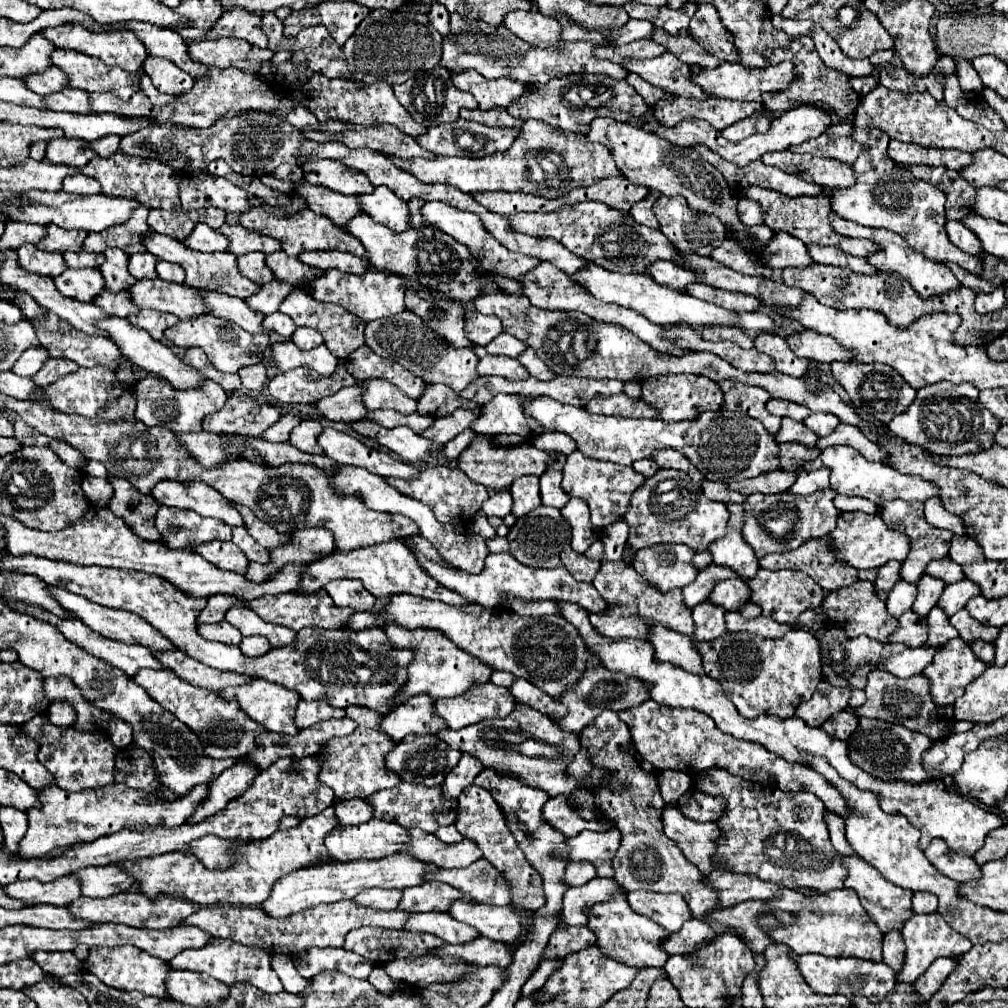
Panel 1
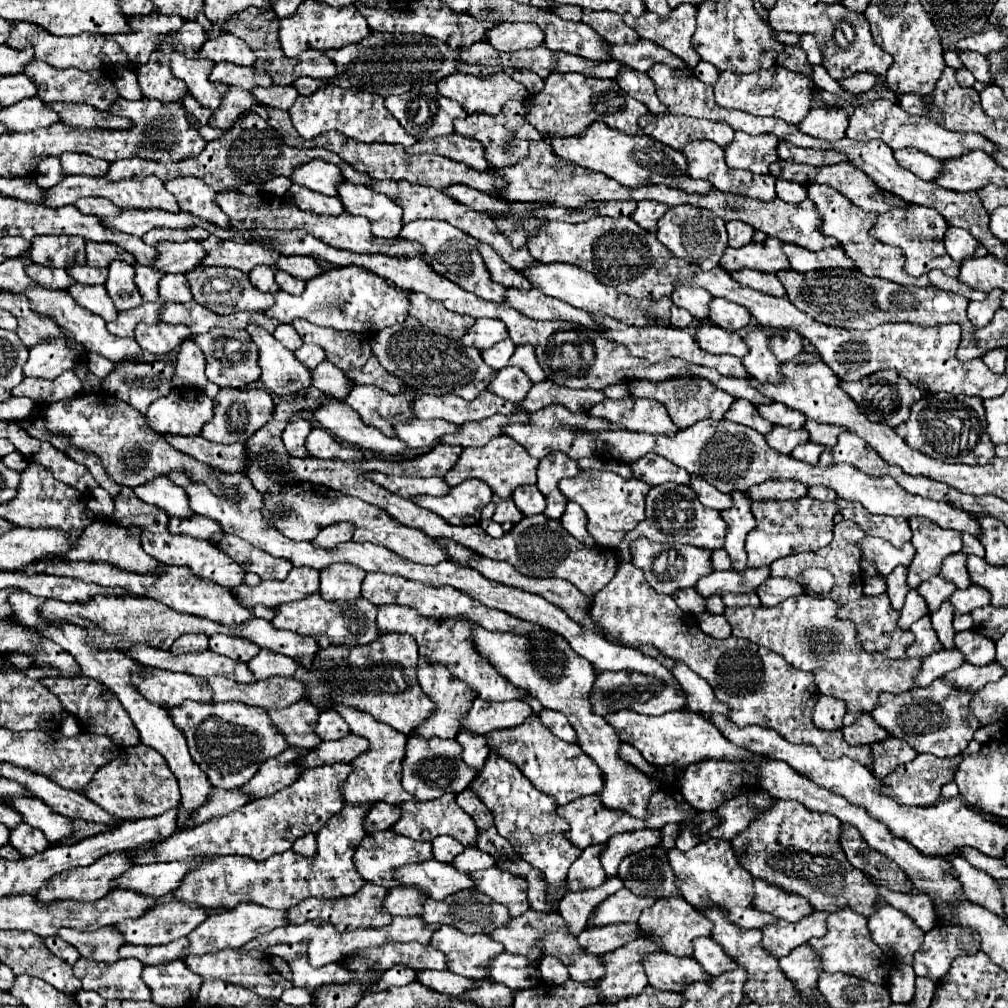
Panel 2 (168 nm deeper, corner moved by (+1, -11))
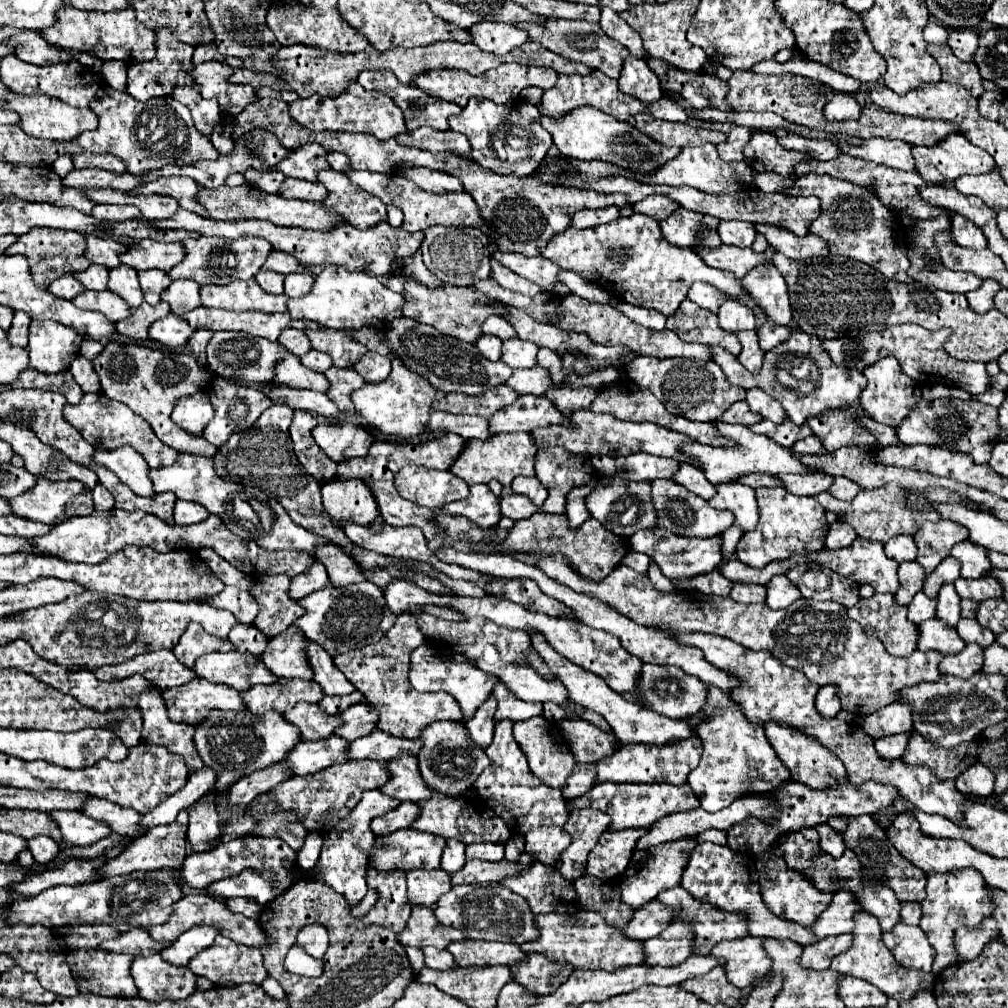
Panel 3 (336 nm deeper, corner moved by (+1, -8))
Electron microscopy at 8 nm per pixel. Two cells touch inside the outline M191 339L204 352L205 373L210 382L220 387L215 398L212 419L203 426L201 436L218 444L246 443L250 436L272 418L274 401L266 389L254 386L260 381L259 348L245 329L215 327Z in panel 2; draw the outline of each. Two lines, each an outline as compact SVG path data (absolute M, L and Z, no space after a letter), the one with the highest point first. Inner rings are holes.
M215 327L191 339L204 352L205 373L210 382L220 388L247 388L260 381L261 368L258 365L259 348L245 329Z
M255 386L247 388L220 388L218 394L213 398L214 414L212 419L203 426L201 436L210 442L218 444L234 444L236 442L246 443L250 436L268 423L272 418L274 401L272 395L266 389Z

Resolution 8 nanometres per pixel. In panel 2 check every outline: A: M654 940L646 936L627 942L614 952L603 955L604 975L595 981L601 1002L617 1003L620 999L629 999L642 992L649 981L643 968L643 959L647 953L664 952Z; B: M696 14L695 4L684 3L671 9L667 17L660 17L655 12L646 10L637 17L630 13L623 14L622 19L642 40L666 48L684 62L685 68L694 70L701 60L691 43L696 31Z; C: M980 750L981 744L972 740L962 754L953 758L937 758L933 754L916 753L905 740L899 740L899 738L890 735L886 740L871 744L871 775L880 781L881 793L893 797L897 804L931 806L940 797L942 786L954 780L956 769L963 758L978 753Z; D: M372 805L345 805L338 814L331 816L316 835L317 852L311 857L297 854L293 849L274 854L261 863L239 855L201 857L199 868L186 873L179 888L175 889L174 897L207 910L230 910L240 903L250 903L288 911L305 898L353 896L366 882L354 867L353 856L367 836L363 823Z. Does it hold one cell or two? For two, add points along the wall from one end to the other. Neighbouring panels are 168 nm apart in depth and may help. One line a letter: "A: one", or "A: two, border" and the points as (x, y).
A: one
B: one
C: two, border (917, 753), (910, 761), (902, 763), (880, 781)
D: one

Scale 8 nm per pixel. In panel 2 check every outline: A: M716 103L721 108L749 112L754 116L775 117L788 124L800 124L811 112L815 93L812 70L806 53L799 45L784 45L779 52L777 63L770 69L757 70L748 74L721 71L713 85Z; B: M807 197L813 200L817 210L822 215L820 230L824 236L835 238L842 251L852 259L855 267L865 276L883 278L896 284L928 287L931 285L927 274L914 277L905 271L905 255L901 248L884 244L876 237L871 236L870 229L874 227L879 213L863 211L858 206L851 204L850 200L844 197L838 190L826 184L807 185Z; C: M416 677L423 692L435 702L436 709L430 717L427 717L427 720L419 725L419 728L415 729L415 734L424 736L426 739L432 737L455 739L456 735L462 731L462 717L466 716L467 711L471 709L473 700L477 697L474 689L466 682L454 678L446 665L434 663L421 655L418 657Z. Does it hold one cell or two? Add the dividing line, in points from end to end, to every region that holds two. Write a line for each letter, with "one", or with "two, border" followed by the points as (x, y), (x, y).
A: two, border (776, 63), (794, 71), (800, 71), (811, 78)
B: one
C: one

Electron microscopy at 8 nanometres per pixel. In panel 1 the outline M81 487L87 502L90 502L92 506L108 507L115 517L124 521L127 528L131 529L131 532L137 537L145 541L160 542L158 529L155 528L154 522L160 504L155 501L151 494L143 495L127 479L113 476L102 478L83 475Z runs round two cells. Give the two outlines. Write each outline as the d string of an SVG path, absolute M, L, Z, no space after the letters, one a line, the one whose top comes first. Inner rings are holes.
M83 475L81 487L87 502L92 506L108 507L114 495L110 476L102 478Z
M110 476L114 495L109 502L109 510L127 524L137 537L145 541L160 542L155 528L155 514L160 504L152 495L143 495L127 479Z

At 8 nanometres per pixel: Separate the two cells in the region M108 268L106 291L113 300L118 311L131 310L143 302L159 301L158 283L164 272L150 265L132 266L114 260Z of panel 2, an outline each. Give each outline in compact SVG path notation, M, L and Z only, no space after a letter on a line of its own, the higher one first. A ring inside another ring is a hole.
M114 260L108 268L106 291L118 311L131 310L142 305L143 298L135 284L135 266Z
M135 265L135 284L140 291L143 302L159 301L158 283L164 277L164 272L152 268L150 265Z

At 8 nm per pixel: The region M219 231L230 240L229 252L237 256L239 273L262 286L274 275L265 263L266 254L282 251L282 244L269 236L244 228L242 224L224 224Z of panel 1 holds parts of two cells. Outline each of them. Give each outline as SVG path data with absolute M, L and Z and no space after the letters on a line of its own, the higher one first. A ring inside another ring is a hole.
M224 224L219 231L228 237L230 240L229 252L236 256L251 252L270 254L282 251L282 244L279 240L246 229L242 224Z
M261 252L245 253L245 255L238 255L236 265L239 273L243 277L247 277L262 286L265 283L273 281L274 275L271 269L269 269L265 263L266 254Z

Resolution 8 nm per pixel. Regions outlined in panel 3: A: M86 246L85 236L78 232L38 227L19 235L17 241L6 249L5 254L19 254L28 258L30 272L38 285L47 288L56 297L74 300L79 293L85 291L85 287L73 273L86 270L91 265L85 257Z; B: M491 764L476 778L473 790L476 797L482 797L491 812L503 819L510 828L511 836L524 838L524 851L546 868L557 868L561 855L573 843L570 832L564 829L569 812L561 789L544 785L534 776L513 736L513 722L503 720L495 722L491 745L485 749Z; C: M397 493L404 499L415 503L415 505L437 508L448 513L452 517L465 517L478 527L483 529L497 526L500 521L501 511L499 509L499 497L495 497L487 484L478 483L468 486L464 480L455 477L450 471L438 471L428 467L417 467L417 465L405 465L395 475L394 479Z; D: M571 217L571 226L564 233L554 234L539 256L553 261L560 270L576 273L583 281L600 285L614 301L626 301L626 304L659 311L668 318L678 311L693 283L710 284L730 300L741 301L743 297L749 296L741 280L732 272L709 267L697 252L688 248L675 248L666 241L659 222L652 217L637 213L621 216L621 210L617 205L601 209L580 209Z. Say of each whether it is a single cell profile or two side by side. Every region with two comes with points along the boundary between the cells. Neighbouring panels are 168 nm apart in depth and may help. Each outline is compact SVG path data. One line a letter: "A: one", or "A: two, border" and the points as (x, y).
A: two, border (72, 274), (66, 273), (55, 277), (47, 287)
B: one
C: two, border (470, 486), (466, 496), (446, 502), (441, 508)
D: two, border (620, 216), (610, 222), (586, 228), (571, 226)

